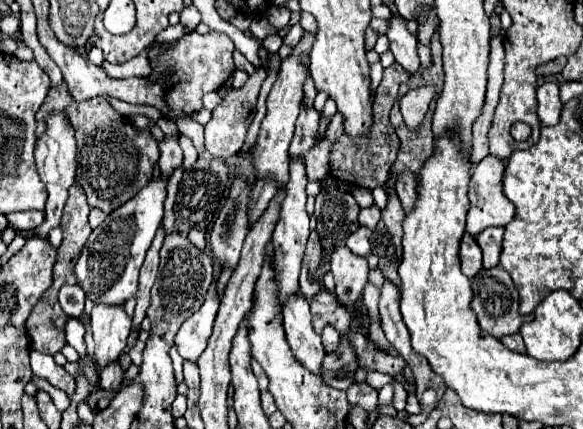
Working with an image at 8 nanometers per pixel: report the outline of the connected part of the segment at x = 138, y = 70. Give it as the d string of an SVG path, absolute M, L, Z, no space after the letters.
M147 51L141 53L141 57L135 57L135 59L129 61L129 63L113 65L113 63L103 61L101 67L103 67L105 73L109 73L113 79L117 79L117 77L145 77L145 75L149 75L149 59L147 59Z

